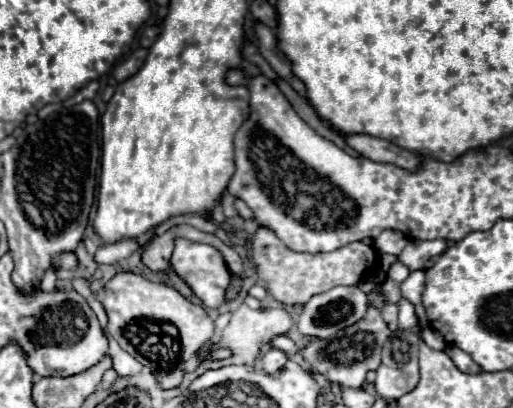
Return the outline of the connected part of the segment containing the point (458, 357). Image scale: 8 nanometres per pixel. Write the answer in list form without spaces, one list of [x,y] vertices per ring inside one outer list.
[[[448,346],[444,352],[452,358],[452,362],[454,362],[462,372],[466,372],[466,374],[478,374],[478,372],[480,372],[480,366],[478,366],[476,362],[472,362],[472,358],[470,358],[466,352],[462,352],[460,348]]]

